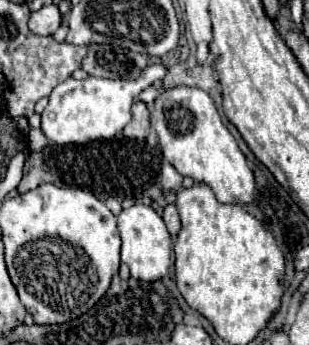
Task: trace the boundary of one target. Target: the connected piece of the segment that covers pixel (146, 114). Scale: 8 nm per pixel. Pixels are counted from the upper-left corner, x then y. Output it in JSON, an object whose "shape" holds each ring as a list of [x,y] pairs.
{"shape":[[[136,101],[132,105],[132,121],[124,127],[124,135],[128,139],[146,139],[150,131],[150,109],[146,103]]]}

